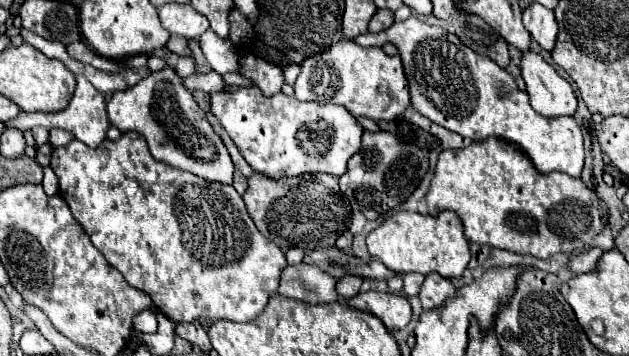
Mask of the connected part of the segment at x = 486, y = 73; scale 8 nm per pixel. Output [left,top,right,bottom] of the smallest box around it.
[352,17,584,177]

